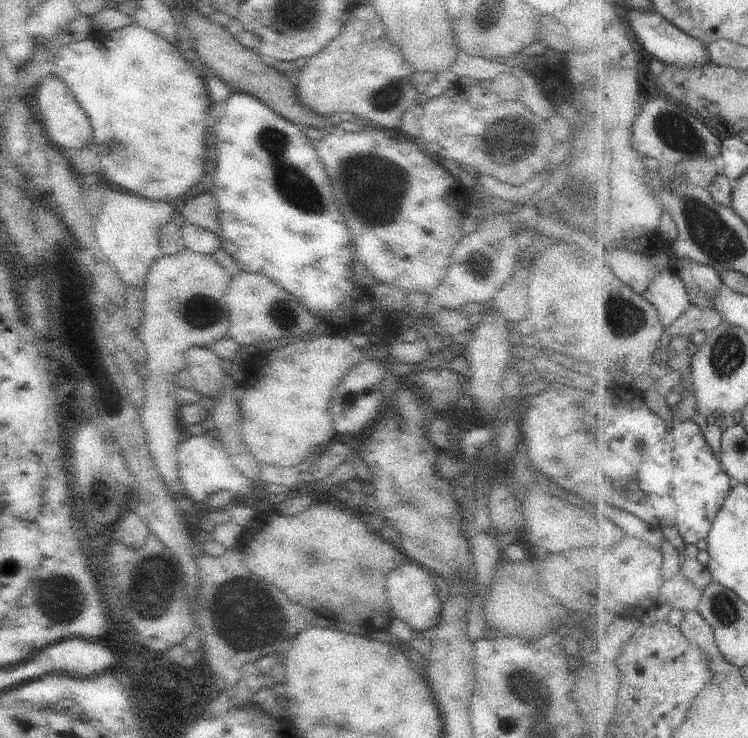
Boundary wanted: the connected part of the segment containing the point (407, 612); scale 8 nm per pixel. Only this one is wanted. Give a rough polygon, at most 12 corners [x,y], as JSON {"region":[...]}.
{"region":[[429,570],[389,574],[393,616],[418,634],[438,626],[443,604]]}

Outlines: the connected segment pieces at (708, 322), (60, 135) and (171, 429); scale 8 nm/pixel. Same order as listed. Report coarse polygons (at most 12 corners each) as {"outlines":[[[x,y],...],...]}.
{"outlines":[[[692,306],[666,328],[673,337],[711,332],[725,321],[718,309]],[[53,72],[36,88],[44,131],[60,149],[92,145],[93,128]],[[188,248],[160,255],[137,328],[140,418],[176,504],[177,374],[229,334],[232,277]]]}

